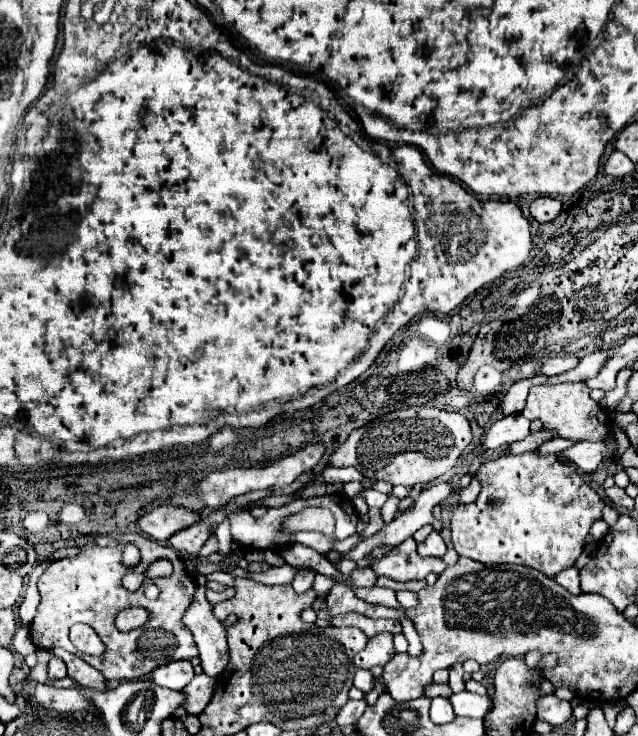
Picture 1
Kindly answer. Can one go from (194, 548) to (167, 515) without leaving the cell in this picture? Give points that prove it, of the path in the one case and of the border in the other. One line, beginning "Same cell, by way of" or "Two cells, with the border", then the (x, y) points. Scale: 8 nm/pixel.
Two cells, with the border (166, 543), (176, 532), (192, 527), (203, 519)

